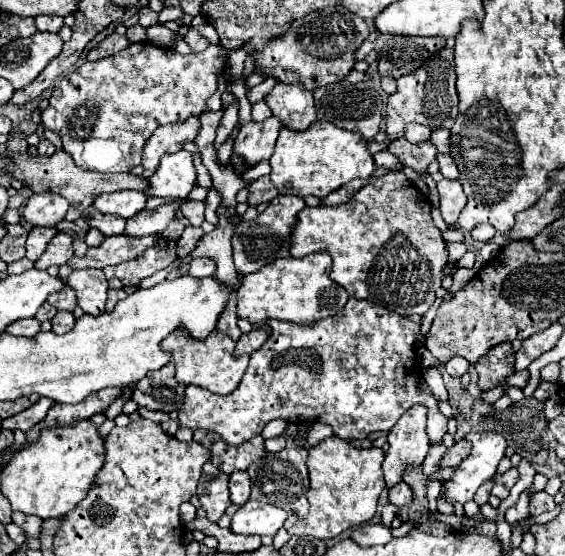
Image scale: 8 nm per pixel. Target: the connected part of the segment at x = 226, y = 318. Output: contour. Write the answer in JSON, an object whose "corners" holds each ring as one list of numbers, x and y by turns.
{"corners":[[231,299,225,307,225,311,221,313,221,319,217,321,217,331,229,335,233,341,237,341,241,337,241,331,237,327,237,313,235,313,235,299]]}

